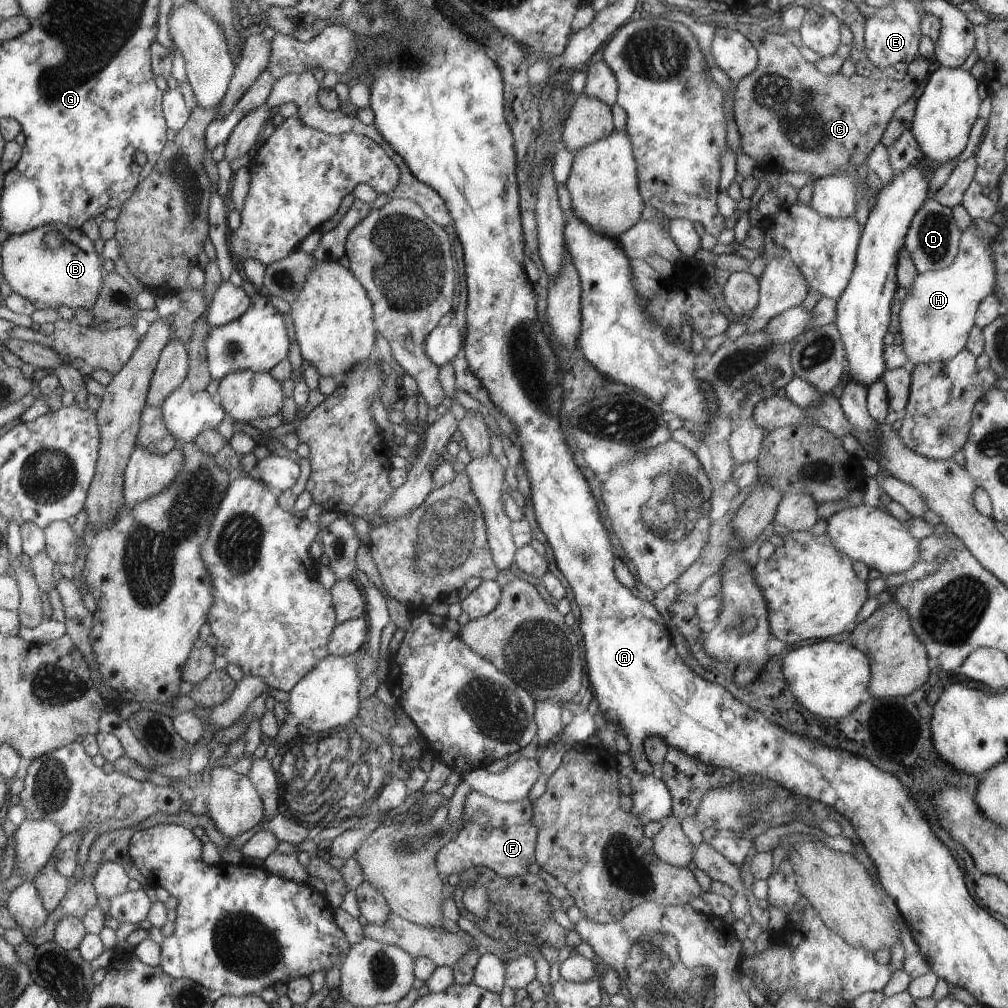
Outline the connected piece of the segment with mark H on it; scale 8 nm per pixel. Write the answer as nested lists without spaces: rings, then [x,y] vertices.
[[[974,220],[969,227],[961,233],[959,251],[954,262],[945,269],[919,273],[917,279],[907,290],[907,296],[899,310],[899,332],[902,336],[904,354],[907,357],[903,366],[912,374],[915,366],[934,361],[946,362],[953,359],[965,349],[970,329],[975,325],[975,314],[979,302],[994,292],[997,281],[994,256],[991,254],[989,244],[992,239],[985,239],[975,226]]]

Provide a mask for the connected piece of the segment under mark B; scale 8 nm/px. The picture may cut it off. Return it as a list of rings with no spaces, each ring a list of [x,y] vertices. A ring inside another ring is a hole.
[[[42,225],[41,227],[24,233],[23,235],[14,235],[11,237],[9,236],[3,243],[1,256],[1,267],[4,280],[6,280],[8,284],[10,284],[15,294],[20,294],[20,296],[23,296],[24,298],[26,298],[26,300],[30,300],[30,302],[35,306],[36,309],[48,311],[49,308],[52,308],[52,310],[56,310],[57,308],[60,308],[60,306],[68,306],[68,308],[72,308],[72,310],[74,311],[78,310],[78,308],[82,308],[82,310],[90,310],[91,308],[94,308],[94,305],[97,304],[97,298],[100,297],[101,294],[102,276],[104,276],[104,274],[102,274],[102,258],[100,258],[100,256],[96,254],[96,250],[94,250],[94,244],[92,244],[92,240],[90,240],[88,236],[84,236],[84,234],[80,232],[80,229],[73,229],[66,225]],[[52,230],[56,230],[56,232],[60,232],[60,234],[64,236],[64,242],[62,243],[62,246],[60,246],[60,248],[48,248],[48,246],[46,246],[46,234],[48,234],[48,232],[52,232]]]

